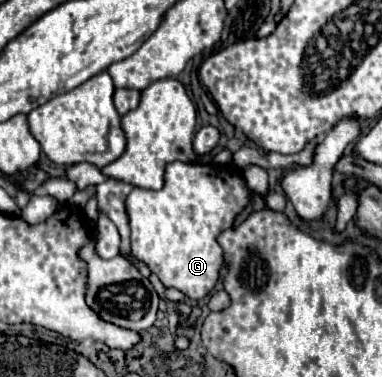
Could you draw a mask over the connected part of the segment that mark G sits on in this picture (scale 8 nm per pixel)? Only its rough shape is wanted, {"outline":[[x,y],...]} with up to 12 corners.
{"outline":[[166,166],[126,198],[132,252],[192,300],[252,202],[234,166]]}

